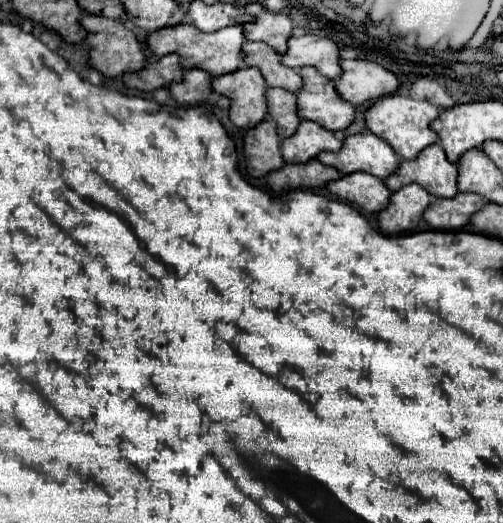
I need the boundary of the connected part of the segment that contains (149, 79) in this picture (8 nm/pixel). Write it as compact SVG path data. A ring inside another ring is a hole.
M164 55L156 63L146 65L142 71L124 75L124 83L140 91L154 91L180 79L182 79L182 67L178 63L178 55Z

